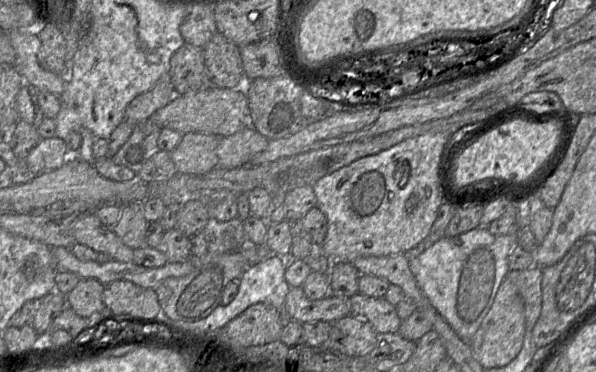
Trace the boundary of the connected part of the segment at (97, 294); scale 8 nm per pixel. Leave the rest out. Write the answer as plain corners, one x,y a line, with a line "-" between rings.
83,278
67,295
67,305
83,318
101,311
106,306
103,301
105,285
96,279

